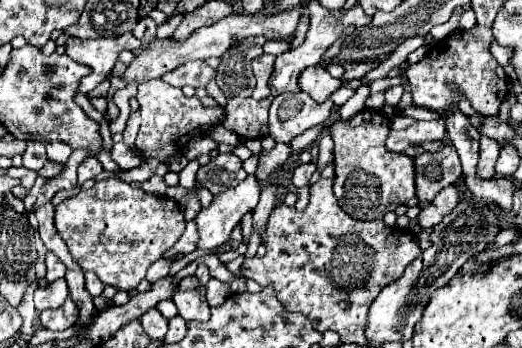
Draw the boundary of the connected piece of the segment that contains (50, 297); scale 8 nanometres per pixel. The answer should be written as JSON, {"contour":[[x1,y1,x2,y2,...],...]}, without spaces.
{"contour":[[57,279,53,283,47,283,47,287,35,289,35,309,43,311,61,307,61,303,65,303,67,297,69,297,69,287,65,279]]}

